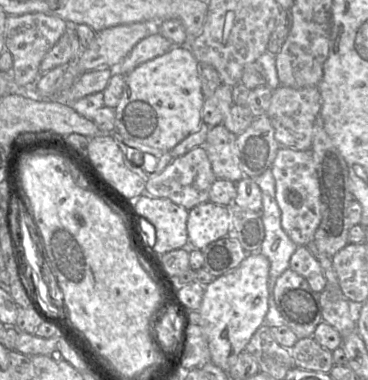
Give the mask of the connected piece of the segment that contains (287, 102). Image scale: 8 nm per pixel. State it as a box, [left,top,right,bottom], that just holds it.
[267,85,321,150]

